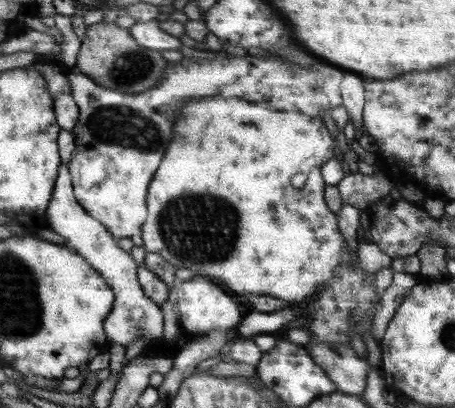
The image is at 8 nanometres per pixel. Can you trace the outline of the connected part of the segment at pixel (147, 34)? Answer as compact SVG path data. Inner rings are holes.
M157 20L136 23L128 29L139 46L155 51L180 50L182 42L175 35L163 31Z

